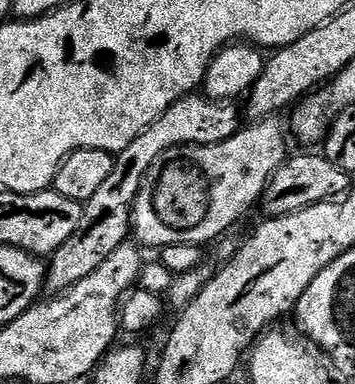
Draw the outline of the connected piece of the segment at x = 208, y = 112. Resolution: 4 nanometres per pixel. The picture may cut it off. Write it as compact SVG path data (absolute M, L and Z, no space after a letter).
M193 92L170 104L162 116L155 118L126 149L115 155L110 176L106 176L102 188L98 188L98 192L83 203L84 225L51 255L46 266L47 289L49 286L52 290L63 292L69 286L78 284L78 280L97 270L106 256L114 252L114 248L125 245L130 238L132 206L150 164L154 164L162 152L173 150L176 146L209 146L234 136L241 129L242 121L232 106L235 105L231 101L216 102Z

